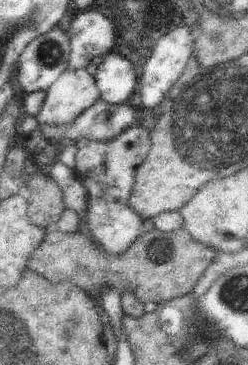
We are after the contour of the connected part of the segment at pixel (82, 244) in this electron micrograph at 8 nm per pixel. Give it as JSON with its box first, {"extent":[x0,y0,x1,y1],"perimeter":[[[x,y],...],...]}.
{"extent":[27,228,219,306],"perimeter":[[[55,228],[48,229],[43,242],[31,254],[27,269],[53,284],[71,280],[91,298],[97,292],[103,293],[105,286],[115,286],[122,292],[133,292],[141,305],[153,302],[160,306],[175,303],[178,298],[192,293],[200,276],[219,253],[217,248],[195,241],[184,229],[175,232],[151,230],[139,236],[122,256],[109,254],[94,242],[79,230],[63,233]]]}

